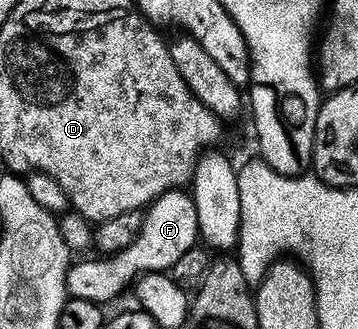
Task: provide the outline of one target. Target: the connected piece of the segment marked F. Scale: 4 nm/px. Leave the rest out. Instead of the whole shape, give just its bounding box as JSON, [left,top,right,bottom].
[66,189,199,304]

